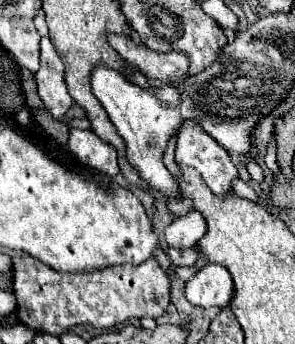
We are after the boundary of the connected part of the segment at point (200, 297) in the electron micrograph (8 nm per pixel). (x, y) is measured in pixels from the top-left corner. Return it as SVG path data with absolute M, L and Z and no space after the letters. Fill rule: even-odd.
M205 265L185 285L187 301L201 307L225 307L233 295L233 281L223 265Z

